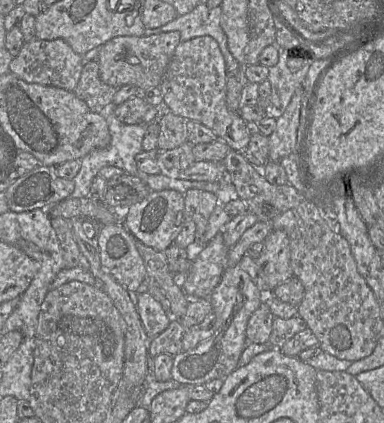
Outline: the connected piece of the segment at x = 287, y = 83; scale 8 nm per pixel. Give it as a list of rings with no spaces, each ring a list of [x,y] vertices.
[[[278,47],[278,53],[278,62],[275,66],[268,67],[269,74],[267,77],[271,85],[271,109],[269,116],[274,116],[275,118],[280,117],[284,113],[295,90],[303,84],[309,67],[315,60],[314,55],[301,55],[305,59],[302,68],[296,73],[291,73],[287,65],[290,51]]]

